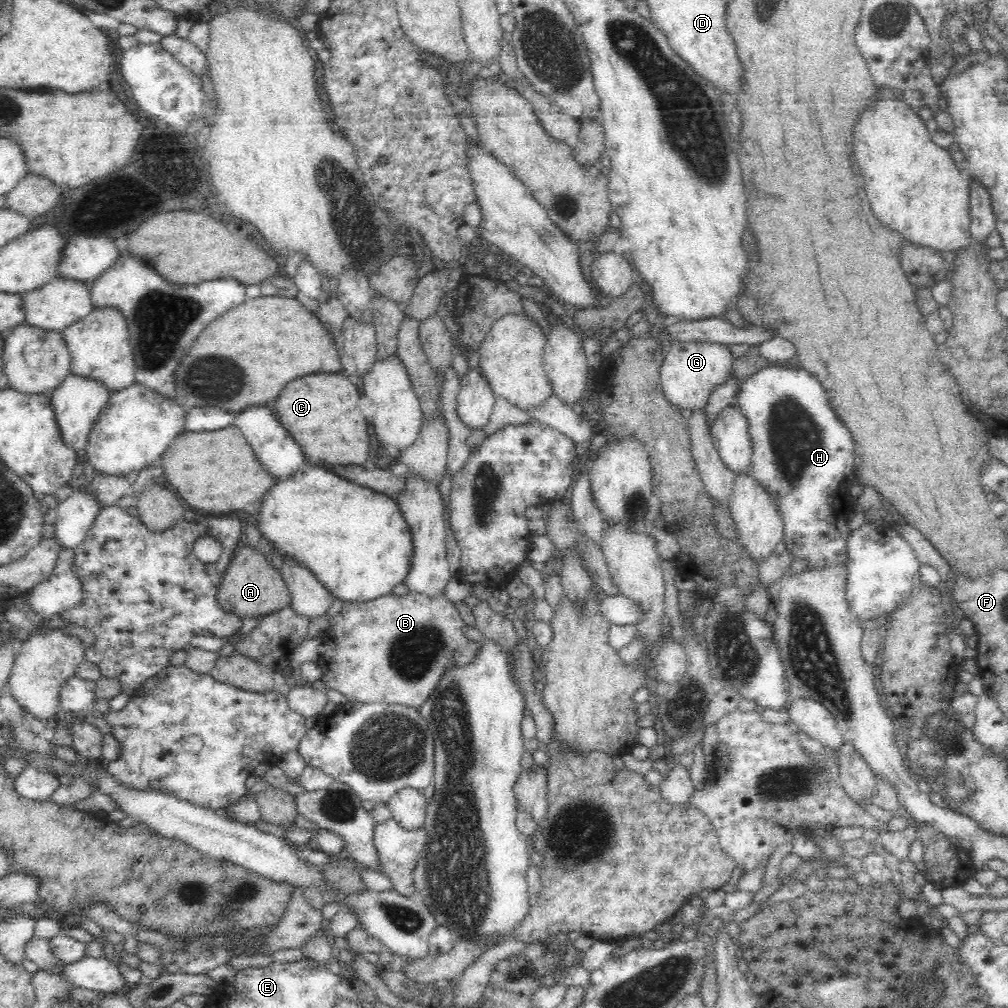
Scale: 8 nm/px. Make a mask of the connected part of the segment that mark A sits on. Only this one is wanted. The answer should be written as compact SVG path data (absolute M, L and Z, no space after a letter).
M247 544L239 545L219 587L219 594L216 596L218 605L224 611L234 611L238 617L262 617L284 608L290 600L290 590L281 572L258 549L254 550Z

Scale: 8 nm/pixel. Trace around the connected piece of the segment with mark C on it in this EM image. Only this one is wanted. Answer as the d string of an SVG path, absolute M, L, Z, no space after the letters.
M320 372L320 374L310 374L302 376L298 380L292 380L278 396L276 404L271 404L274 409L274 415L280 419L282 426L286 431L296 439L296 442L302 446L304 456L310 458L305 462L312 465L326 467L328 465L368 465L370 456L370 436L368 436L368 422L362 416L358 408L360 392L358 388L340 374L330 374L330 372Z

